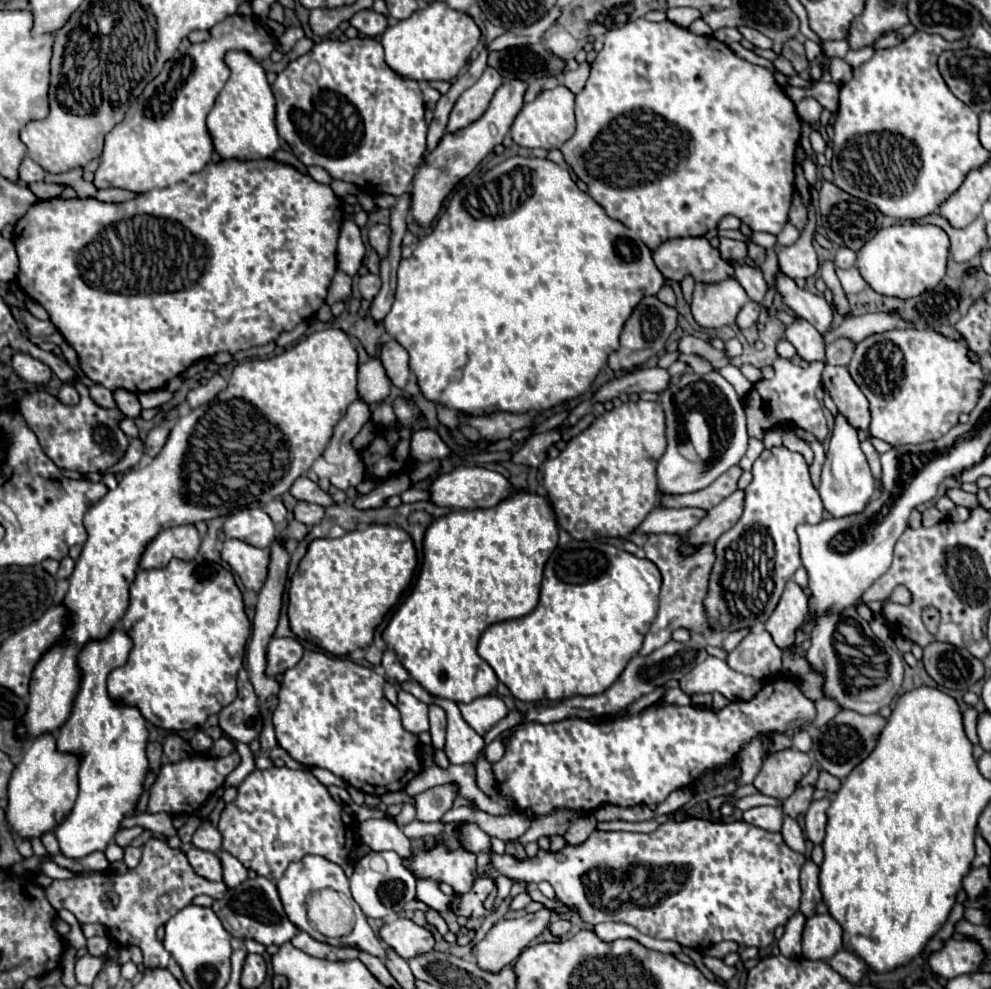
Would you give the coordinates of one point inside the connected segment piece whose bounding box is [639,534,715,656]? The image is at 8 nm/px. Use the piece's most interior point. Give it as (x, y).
(684, 588)

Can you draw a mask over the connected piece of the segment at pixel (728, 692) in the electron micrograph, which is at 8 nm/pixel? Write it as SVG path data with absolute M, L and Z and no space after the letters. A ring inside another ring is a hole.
M707 656L693 672L681 678L681 690L687 694L721 692L727 700L749 700L761 688L761 680L729 668L725 660Z

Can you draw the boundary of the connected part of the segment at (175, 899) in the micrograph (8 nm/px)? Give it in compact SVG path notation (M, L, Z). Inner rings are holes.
M149 838L143 844L143 856L137 868L127 874L105 872L93 874L89 878L71 878L55 880L47 888L47 900L55 910L69 910L79 924L99 922L109 930L109 938L119 946L139 946L143 950L143 966L165 968L171 954L163 948L163 942L157 940L157 926L165 924L175 912L189 906L197 894L207 894L213 900L225 896L227 886L223 882L211 882L193 872L187 862L187 856L181 850L173 850L167 842ZM161 896L169 896L169 904L161 904Z

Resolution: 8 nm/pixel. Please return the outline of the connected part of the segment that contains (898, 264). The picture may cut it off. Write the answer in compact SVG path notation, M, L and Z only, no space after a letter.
M897 224L881 228L857 252L857 268L867 284L883 294L897 298L913 298L925 290L933 290L945 276L949 256L949 236L933 224Z

